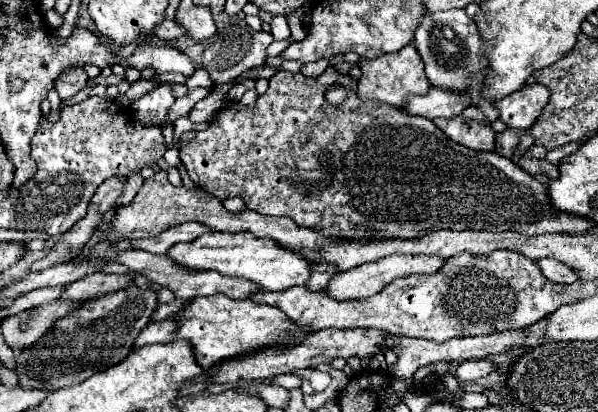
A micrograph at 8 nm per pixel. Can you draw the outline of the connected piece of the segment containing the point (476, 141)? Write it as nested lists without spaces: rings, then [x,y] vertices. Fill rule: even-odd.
[[[478,106],[466,108],[460,116],[446,120],[436,118],[434,124],[454,142],[468,146],[470,150],[494,150],[496,146],[496,132],[492,130],[490,122],[482,114]]]

